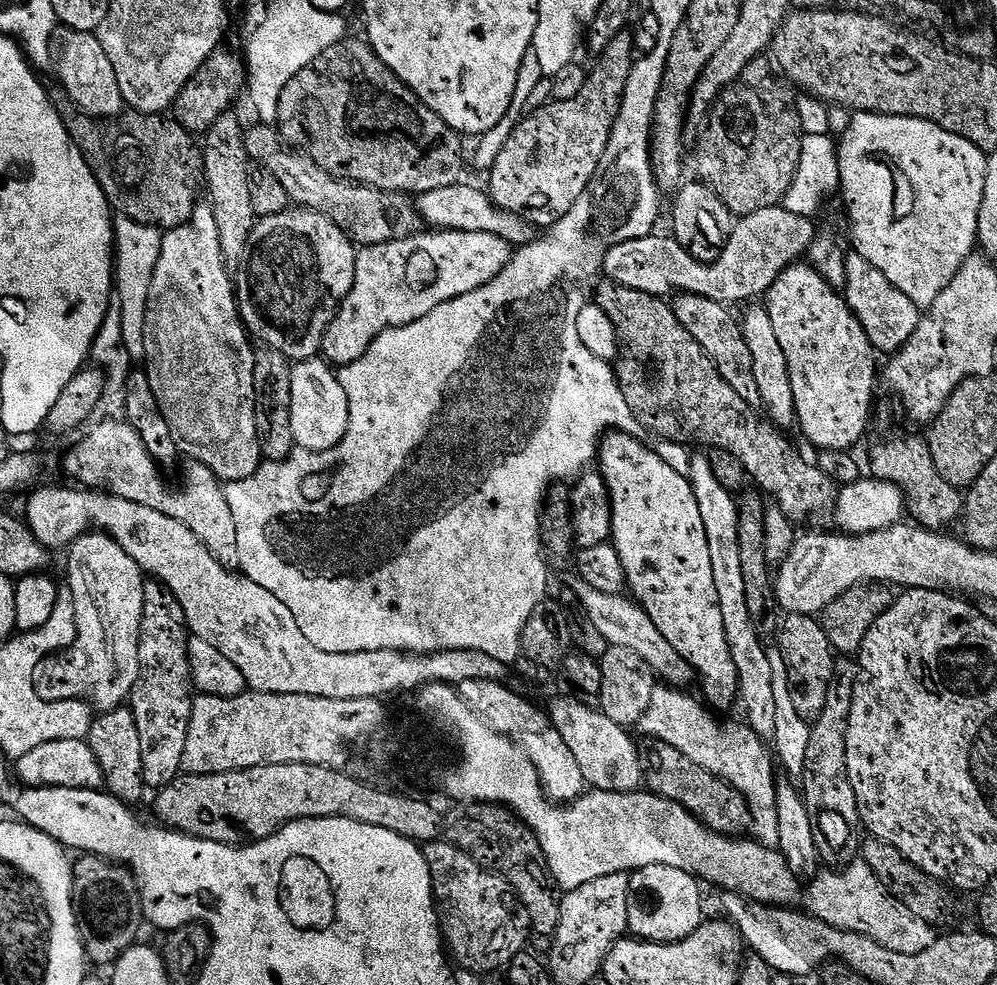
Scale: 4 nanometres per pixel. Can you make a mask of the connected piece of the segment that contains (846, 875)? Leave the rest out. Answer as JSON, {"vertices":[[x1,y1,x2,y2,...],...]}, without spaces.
{"vertices":[[852,862,839,870,822,872,811,881,813,884,804,896,805,906,803,905,817,920,826,922,838,930,874,938,874,942,898,954,918,954,926,950,926,946,934,946,937,929,922,922,922,918,917,918,915,914,910,914,910,910,906,910,906,906,902,906,902,902,898,902,898,898,889,894,882,882,878,882,870,866,862,862]]}

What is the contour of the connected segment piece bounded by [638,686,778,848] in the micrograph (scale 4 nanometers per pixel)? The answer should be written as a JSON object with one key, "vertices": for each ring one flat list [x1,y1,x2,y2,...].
{"vertices":[[658,686,654,690,650,718,640,721,639,731,644,731,645,737,661,740,670,746,674,746,674,750,680,750,682,754,686,754,686,758,690,758,690,762,695,762,697,766,710,770,710,774,722,778,730,786,737,788,746,798,746,802,752,811,753,825,750,832,756,843,764,848,776,848,778,845,778,810,776,809,778,777,776,777,777,765,774,763,773,749,761,740,758,734,754,734,752,728,743,723,740,723,741,725,728,724,723,728,714,717,708,716,709,709,699,699,696,701,694,697,687,696,686,693,687,691,671,686]]}

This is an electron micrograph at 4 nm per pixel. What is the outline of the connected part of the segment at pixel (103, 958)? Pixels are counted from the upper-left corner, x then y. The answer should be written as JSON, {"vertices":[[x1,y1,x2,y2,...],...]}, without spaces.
{"vertices":[[81,855,75,861,72,873,72,901,76,903,84,954,91,963,93,960,96,964,111,966,127,948,141,939,140,927,145,927,146,921,140,887,125,865,98,856]]}

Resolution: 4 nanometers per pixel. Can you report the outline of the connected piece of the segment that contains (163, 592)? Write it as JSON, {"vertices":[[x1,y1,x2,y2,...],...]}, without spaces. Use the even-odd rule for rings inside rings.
{"vertices":[[149,579,144,586,142,598,142,622,138,638,138,682,132,687,130,707,134,722,138,722,138,739,142,741,142,774,149,789,159,790,174,782,182,772,182,753,186,750,186,730,190,730,190,714,194,699,192,671,188,662,190,633,186,614,178,606,178,598,170,594,165,584]]}

